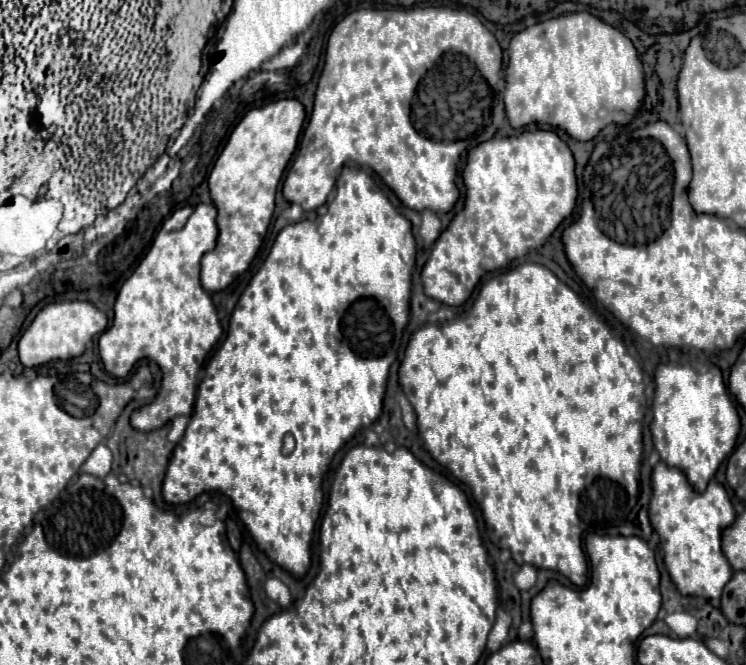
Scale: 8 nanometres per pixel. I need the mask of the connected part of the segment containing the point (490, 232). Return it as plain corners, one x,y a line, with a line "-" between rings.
524,130
518,136
492,138
478,144
468,152
462,180
466,186
464,208
440,234
420,274
426,296
448,306
462,306
484,274
510,264
532,248
540,248
558,224
572,214
578,196
572,152
552,130

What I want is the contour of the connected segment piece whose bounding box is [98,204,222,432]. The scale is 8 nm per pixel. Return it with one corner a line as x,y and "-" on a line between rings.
196,204
176,210
160,228
158,236
154,238
150,250
140,260
132,276
122,284
118,290
116,302
114,302
114,322
110,328
106,328
98,338
98,350
100,358
104,362
104,368
113,377
127,378
140,358
152,358
160,370
162,370
162,386
154,398
154,402
140,406
132,412
132,426
142,432
156,430
170,422
174,416
190,414
196,394
196,380
198,372
204,364
204,358
212,350
212,346
222,336
222,328
218,322
216,308
212,304
210,294
200,286
200,260
206,252
210,252
216,246
216,208
214,204

